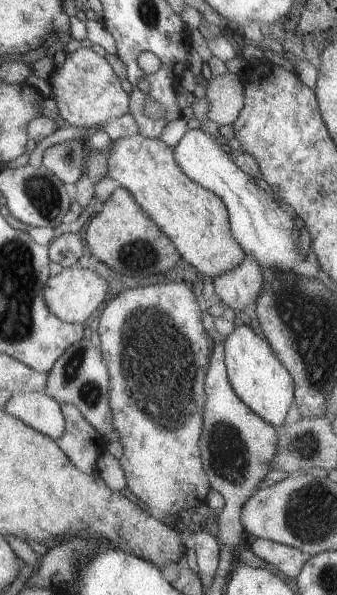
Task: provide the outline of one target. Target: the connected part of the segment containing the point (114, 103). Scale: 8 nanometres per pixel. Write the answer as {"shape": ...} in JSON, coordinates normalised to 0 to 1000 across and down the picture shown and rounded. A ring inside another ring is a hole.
{"shape":[[[249,79],[199,91],[184,111],[163,111],[145,128],[154,165],[166,168],[175,192],[199,212],[231,212],[255,218],[285,212],[285,220],[332,198],[383,188],[383,158],[362,148],[359,133],[285,79]]]}

